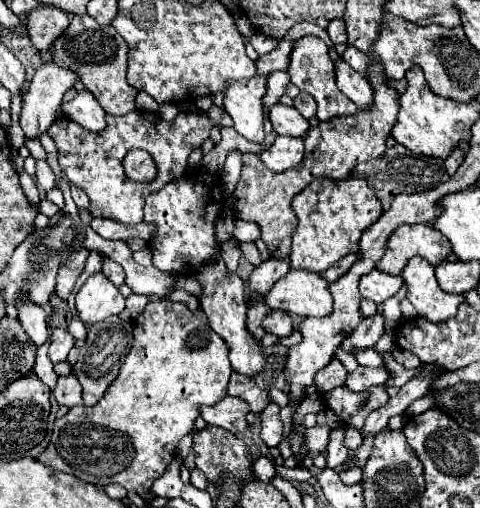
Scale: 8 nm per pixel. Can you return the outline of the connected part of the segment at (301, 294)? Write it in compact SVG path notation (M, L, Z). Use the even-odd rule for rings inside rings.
M289 269L265 295L265 303L299 317L323 317L331 313L333 297L321 275Z

